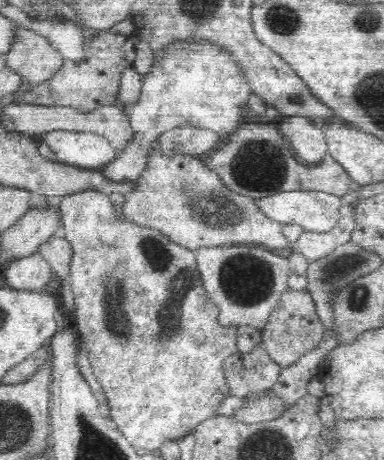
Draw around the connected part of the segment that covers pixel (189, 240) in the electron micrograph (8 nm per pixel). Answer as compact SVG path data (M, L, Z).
M157 148L151 150L146 170L136 188L125 194L125 201L117 212L123 220L153 228L192 251L234 245L262 246L267 251L293 248L283 235L282 223L262 213L255 199L228 189L218 174L206 167L206 159L199 156L164 155Z

